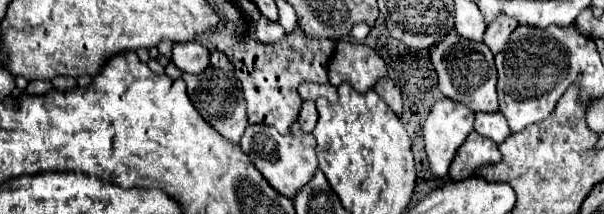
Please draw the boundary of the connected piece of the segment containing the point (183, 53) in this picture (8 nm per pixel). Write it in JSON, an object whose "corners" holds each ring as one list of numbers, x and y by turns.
{"corners":[[176,42,172,48,172,62,188,74,200,74,208,66,208,48,200,42]]}

